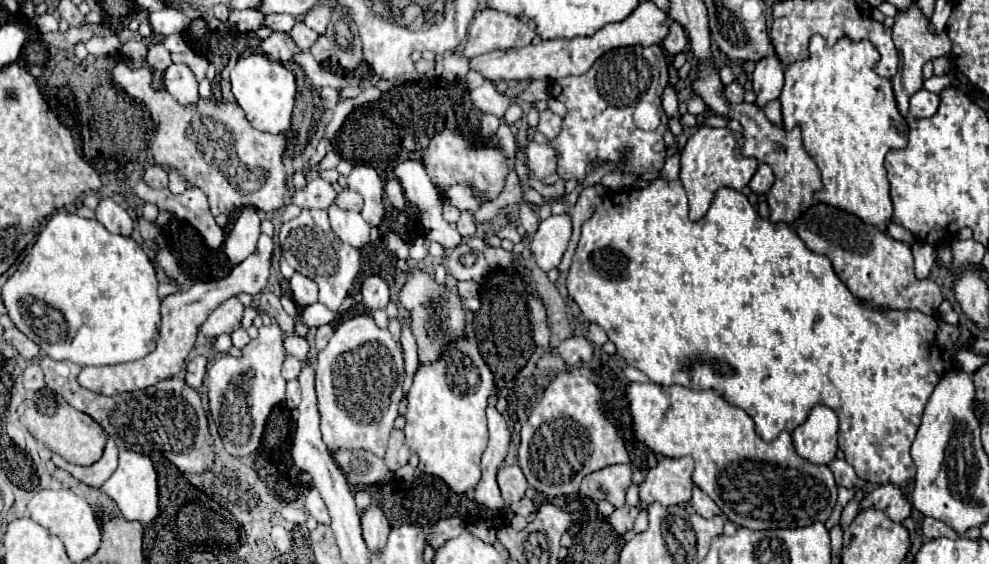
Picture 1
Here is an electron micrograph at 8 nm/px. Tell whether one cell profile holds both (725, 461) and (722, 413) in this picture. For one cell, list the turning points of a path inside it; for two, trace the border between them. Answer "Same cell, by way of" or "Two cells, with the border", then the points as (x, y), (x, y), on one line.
Same cell, by way of (721, 459)

